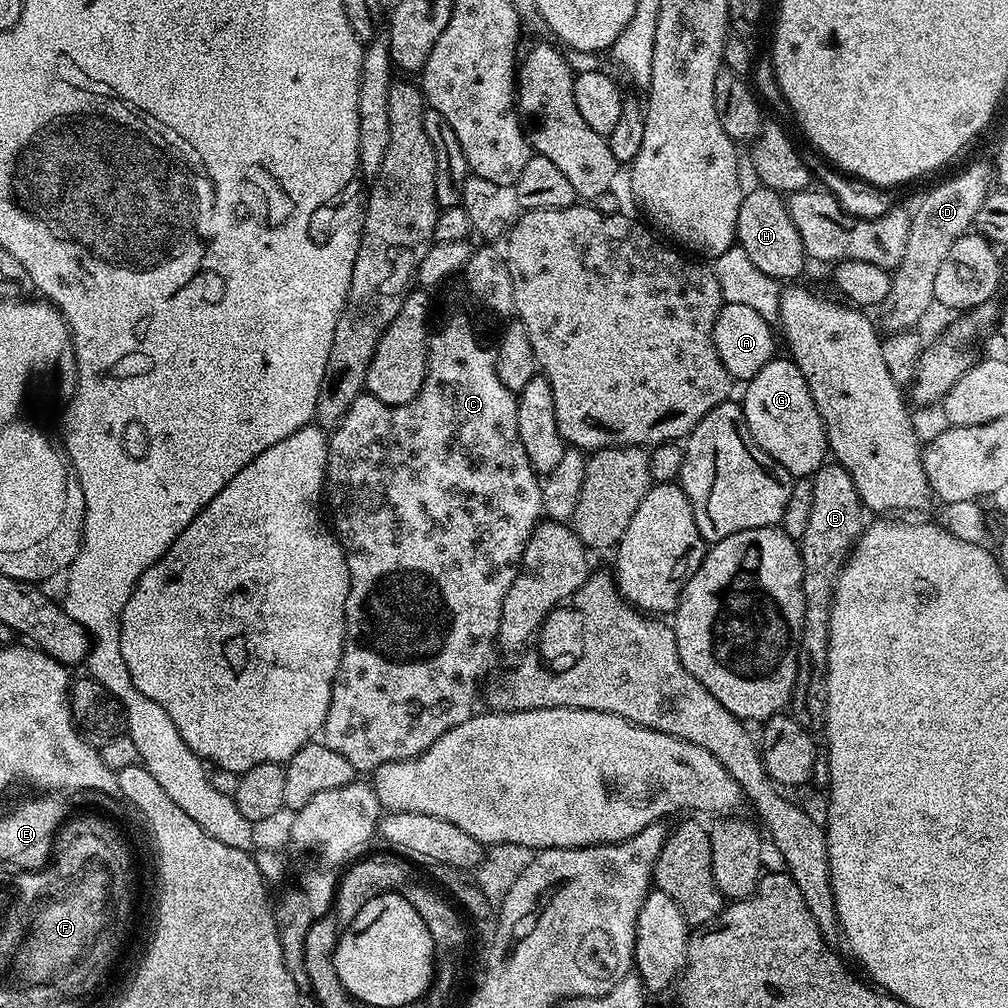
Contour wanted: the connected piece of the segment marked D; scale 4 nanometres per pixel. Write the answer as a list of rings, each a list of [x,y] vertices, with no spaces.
[[[991,163],[988,164],[970,164],[960,174],[956,174],[944,181],[942,184],[934,187],[922,200],[918,208],[913,210],[909,220],[910,230],[907,232],[907,244],[905,253],[902,254],[902,262],[893,269],[890,292],[879,305],[880,320],[879,327],[888,334],[894,332],[911,331],[926,314],[930,306],[933,307],[935,300],[934,283],[938,276],[938,269],[942,266],[942,261],[949,253],[950,246],[962,235],[965,235],[976,221],[978,209],[985,201],[988,193],[992,190],[994,182],[994,168]]]

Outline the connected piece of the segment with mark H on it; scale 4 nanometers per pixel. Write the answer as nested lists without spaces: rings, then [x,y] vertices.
[[[755,186],[745,191],[742,202],[738,206],[738,222],[736,223],[736,240],[738,247],[746,250],[750,262],[762,270],[762,274],[770,274],[770,278],[781,282],[792,282],[804,268],[806,253],[802,246],[802,238],[798,234],[798,226],[794,226],[794,218],[790,218],[785,197],[773,189]]]

